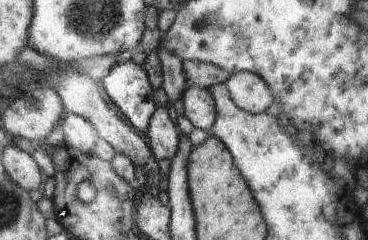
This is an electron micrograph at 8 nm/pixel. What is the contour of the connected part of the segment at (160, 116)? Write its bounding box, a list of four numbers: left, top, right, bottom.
[144,106,180,161]

